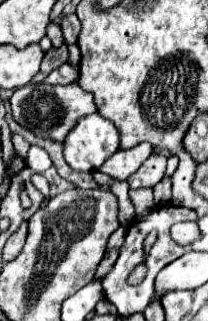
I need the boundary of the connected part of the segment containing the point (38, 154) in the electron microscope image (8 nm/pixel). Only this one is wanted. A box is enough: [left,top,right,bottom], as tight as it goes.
[27,145,52,170]

